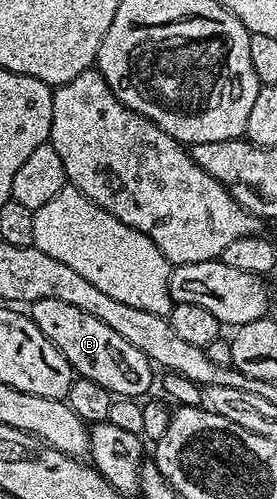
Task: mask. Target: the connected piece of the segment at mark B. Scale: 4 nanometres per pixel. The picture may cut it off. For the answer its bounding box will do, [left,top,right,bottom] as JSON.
[30,297,154,397]

